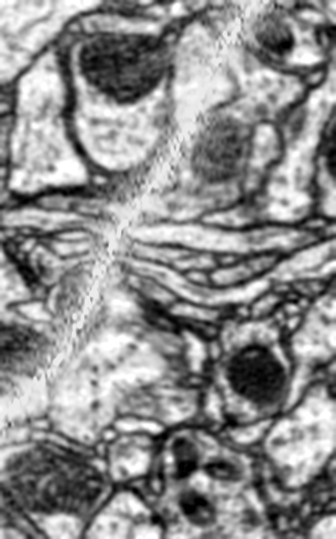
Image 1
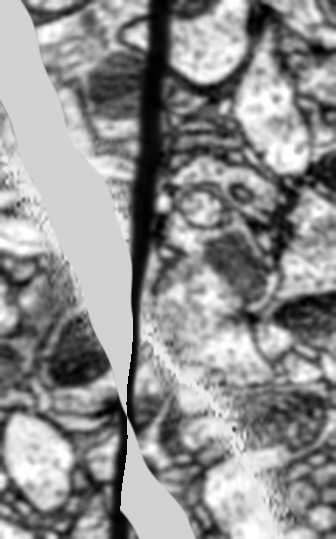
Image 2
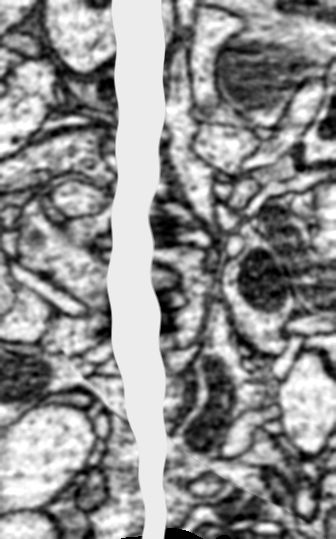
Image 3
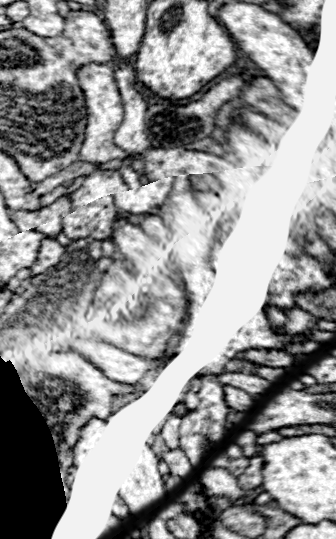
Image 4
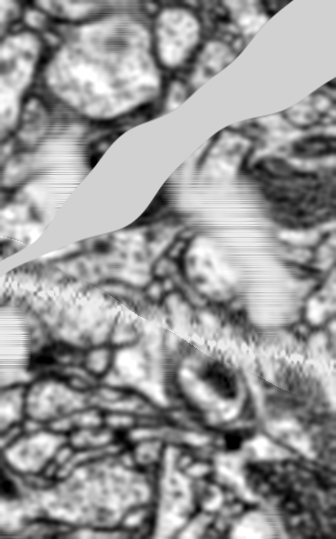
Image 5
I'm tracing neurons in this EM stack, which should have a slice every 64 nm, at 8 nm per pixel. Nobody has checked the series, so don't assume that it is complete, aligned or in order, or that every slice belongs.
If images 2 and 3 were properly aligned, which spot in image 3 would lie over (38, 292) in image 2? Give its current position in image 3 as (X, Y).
(291, 224)

